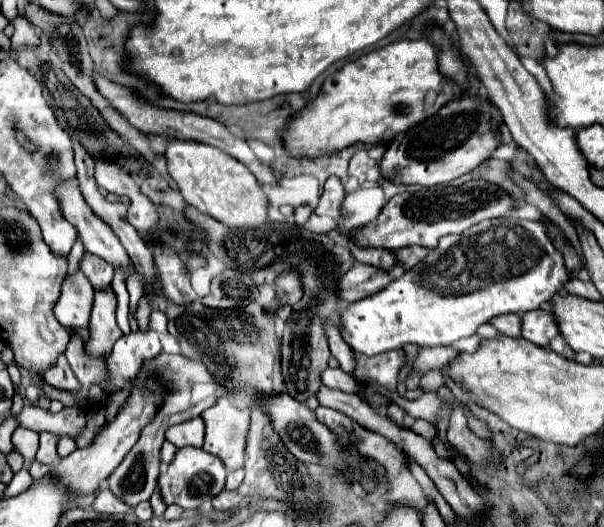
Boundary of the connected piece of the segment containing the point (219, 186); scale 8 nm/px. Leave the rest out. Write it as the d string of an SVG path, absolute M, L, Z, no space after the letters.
M167 140L167 166L169 176L177 182L179 192L183 194L189 206L195 206L199 212L219 220L229 228L259 228L267 222L269 198L263 192L255 176L237 160L231 160L219 148L191 140Z

